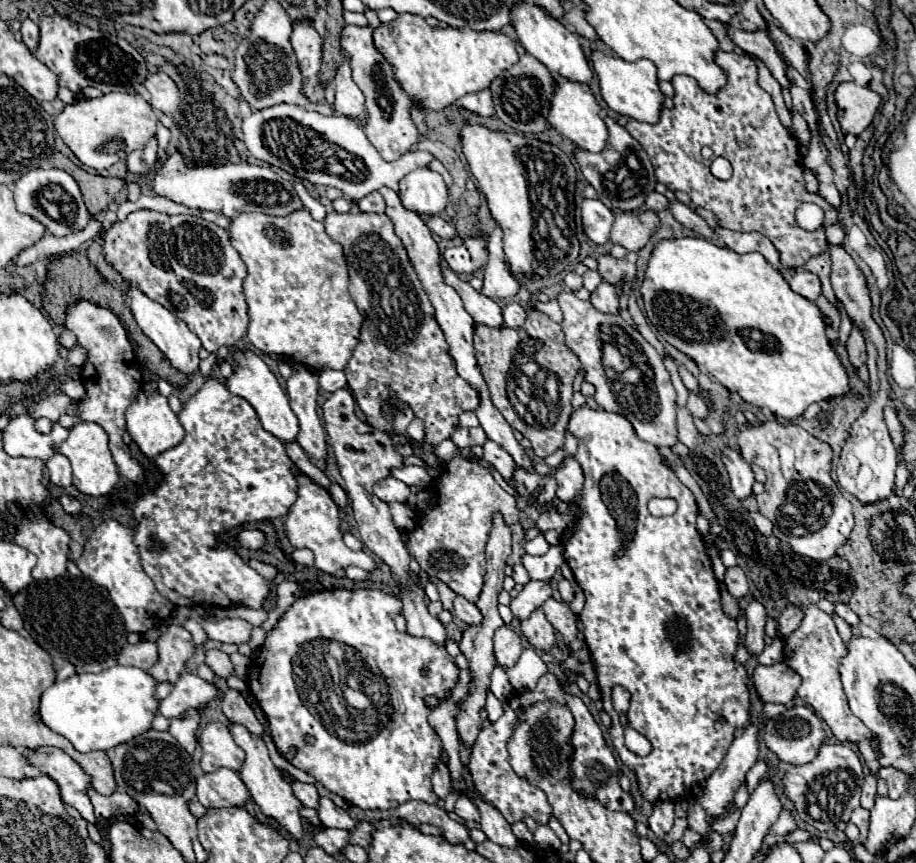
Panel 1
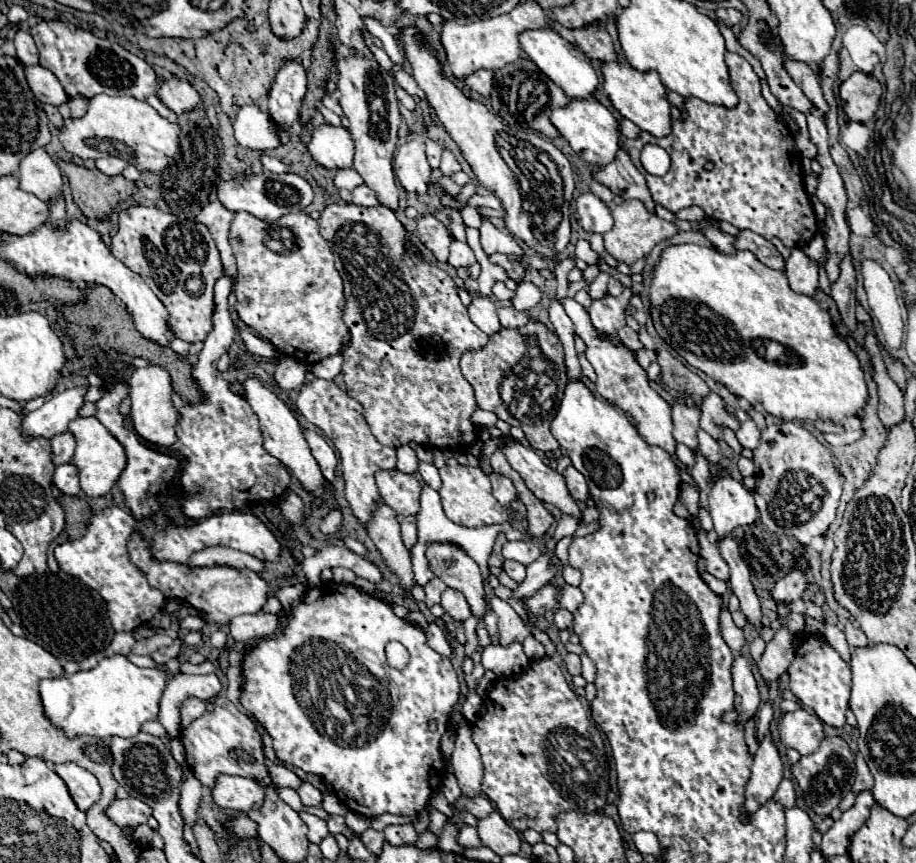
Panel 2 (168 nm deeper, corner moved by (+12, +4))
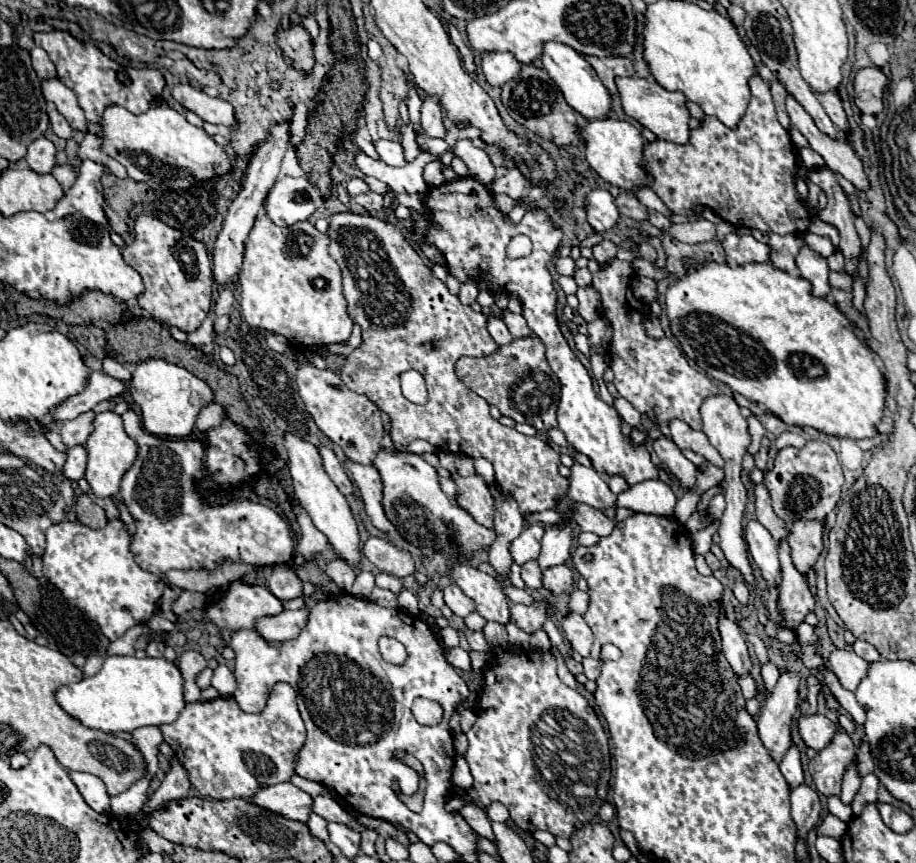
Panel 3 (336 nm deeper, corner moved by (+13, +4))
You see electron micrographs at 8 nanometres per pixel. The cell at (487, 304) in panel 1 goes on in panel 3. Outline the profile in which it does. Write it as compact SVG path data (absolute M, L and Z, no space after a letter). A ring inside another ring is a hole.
M488 315L488 331L490 331L492 339L494 339L498 345L508 345L508 343L514 339L500 317Z

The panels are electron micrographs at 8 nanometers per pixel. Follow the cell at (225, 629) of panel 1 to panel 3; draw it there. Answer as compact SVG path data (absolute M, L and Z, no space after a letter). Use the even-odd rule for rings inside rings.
M308 607L298 611L282 611L276 617L264 617L258 621L256 631L268 641L286 641L300 635L300 631L308 623Z

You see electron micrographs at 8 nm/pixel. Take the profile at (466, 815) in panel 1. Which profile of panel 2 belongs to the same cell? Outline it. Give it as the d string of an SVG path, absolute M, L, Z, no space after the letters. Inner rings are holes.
M461 795L457 801L455 801L455 807L459 811L467 811L471 815L475 815L477 819L483 819L487 817L491 811L493 811L493 805L487 797L483 795L475 795L475 797L467 797L467 795Z

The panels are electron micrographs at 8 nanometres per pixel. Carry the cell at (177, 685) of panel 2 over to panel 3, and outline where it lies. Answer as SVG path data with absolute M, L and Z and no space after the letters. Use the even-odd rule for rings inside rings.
M220 665L214 671L212 687L216 687L220 691L220 697L232 697L232 693L236 691L236 679L234 679L232 671L226 665Z

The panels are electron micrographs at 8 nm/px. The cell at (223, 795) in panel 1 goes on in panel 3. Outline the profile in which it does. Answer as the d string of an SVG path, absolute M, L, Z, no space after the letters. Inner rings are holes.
M292 783L258 789L258 793L252 797L252 801L256 805L262 805L264 809L270 809L292 821L308 821L308 817L312 813L312 803L314 803L314 799L308 793L300 791Z

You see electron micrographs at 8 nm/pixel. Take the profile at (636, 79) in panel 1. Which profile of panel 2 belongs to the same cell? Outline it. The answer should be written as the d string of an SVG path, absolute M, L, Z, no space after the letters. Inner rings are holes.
M601 63L603 71L603 91L613 103L613 107L629 121L633 121L639 129L653 133L655 137L665 137L669 133L671 123L671 111L669 101L665 97L665 87L659 81L659 75L655 71L637 71L631 65L621 63Z

